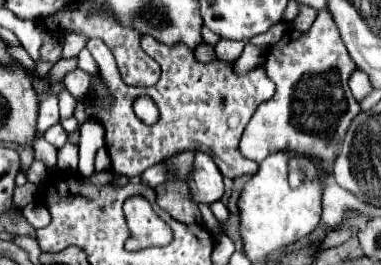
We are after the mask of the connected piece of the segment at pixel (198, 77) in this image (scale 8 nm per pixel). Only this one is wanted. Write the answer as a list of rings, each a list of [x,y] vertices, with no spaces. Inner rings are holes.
[[[141,37],[141,47],[161,67],[161,79],[153,87],[125,85],[109,47],[99,39],[91,39],[87,43],[87,49],[99,65],[99,75],[113,95],[113,107],[109,111],[97,109],[93,101],[87,102],[89,117],[103,123],[105,127],[105,147],[113,163],[113,171],[119,175],[137,177],[151,165],[157,165],[171,155],[181,151],[197,151],[207,153],[219,171],[229,179],[255,175],[259,165],[239,153],[239,139],[257,107],[275,93],[275,85],[269,77],[263,75],[263,67],[237,77],[229,63],[197,63],[193,51],[185,45],[167,47],[153,37]],[[141,95],[151,97],[159,109],[159,121],[153,125],[145,125],[133,111],[133,103]]]

